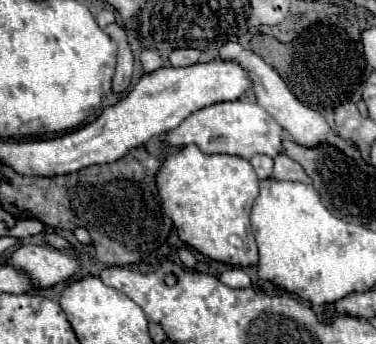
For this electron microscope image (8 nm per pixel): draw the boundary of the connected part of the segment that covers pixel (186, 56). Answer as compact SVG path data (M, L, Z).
M174 49L170 55L170 63L172 67L186 67L186 65L194 65L200 59L200 51L198 49Z

